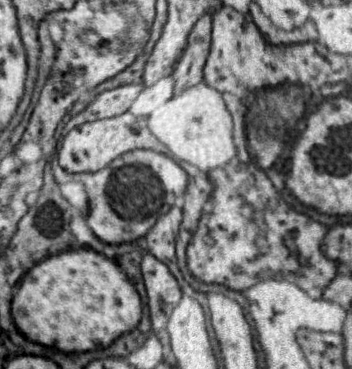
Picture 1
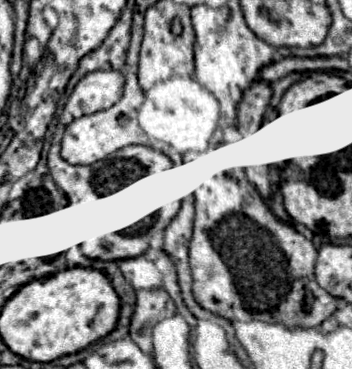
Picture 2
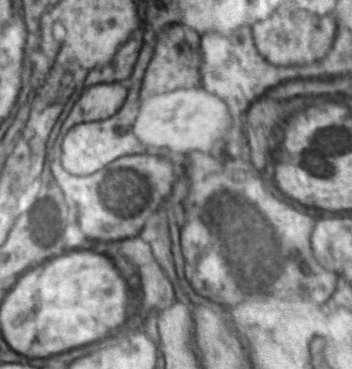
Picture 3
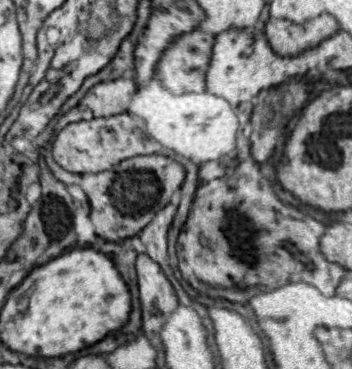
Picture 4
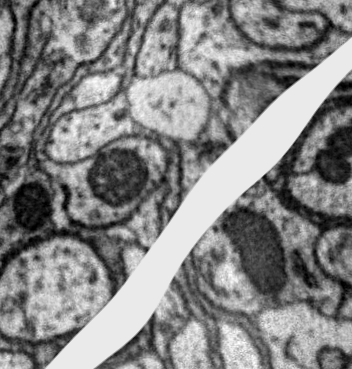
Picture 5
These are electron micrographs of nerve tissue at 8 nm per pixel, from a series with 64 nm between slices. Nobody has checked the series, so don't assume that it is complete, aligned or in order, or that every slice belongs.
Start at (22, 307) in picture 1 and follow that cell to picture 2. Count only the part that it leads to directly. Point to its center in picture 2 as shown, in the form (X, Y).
(48, 317)

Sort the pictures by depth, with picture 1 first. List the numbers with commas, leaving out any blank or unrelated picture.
1, 4, 5, 3, 2

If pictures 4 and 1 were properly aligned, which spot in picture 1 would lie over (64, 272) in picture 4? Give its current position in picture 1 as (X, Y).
(63, 271)

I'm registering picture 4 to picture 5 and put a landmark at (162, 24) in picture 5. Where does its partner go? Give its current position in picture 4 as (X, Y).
(187, 47)

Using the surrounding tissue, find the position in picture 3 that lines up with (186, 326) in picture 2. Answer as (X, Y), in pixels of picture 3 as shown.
(183, 313)

